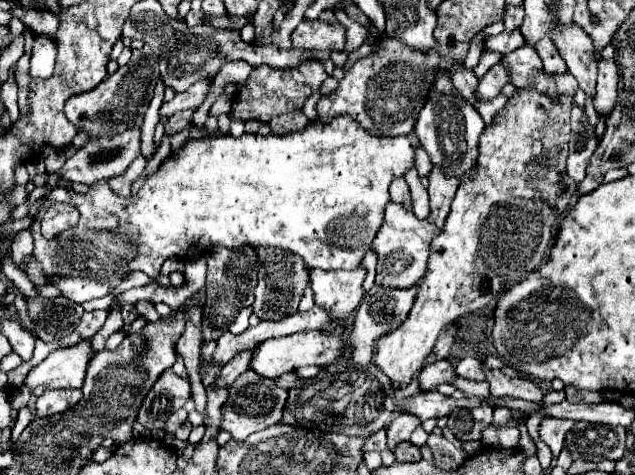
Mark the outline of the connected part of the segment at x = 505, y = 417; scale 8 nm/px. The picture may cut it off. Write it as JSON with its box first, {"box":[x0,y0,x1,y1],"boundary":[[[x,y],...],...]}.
{"box":[494,408,514,426],"boundary":[[[494,408],[494,426],[506,426],[512,420],[514,416],[508,408]]]}

